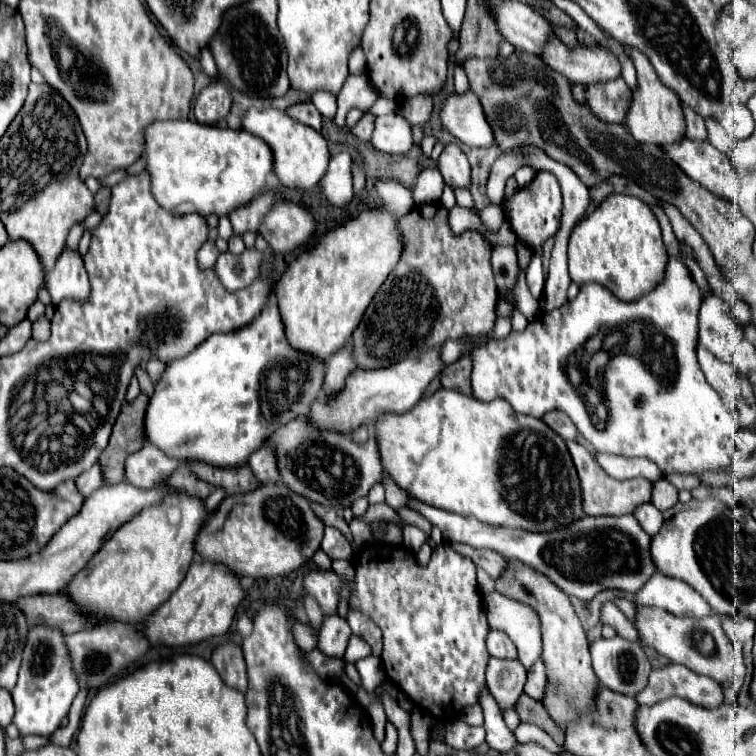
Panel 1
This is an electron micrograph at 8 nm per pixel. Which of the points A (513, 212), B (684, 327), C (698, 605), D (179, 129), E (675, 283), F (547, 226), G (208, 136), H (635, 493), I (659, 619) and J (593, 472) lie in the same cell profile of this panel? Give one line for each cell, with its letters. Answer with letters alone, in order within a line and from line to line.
A F
B E
C
D G
H J
I

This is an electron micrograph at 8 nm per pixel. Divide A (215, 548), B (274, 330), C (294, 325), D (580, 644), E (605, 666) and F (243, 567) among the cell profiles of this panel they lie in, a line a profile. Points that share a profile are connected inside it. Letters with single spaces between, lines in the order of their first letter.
A F
B
C
D
E

